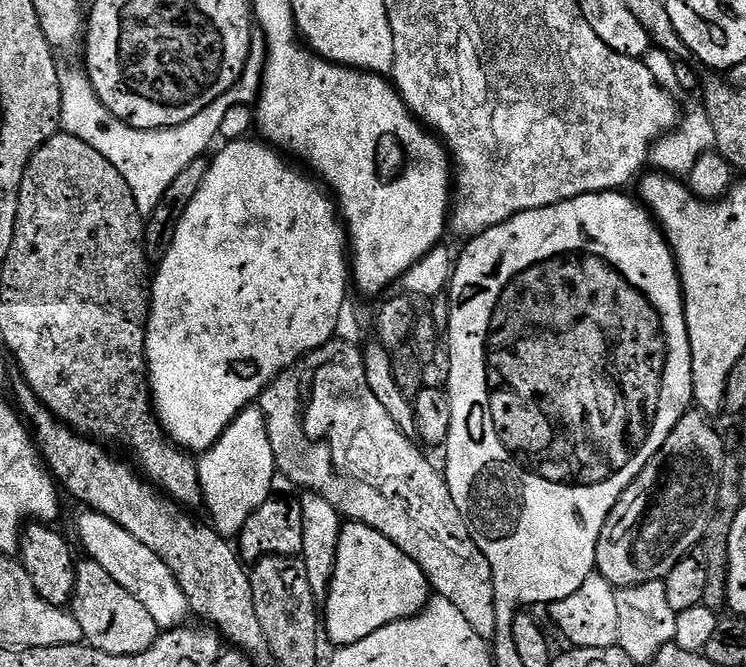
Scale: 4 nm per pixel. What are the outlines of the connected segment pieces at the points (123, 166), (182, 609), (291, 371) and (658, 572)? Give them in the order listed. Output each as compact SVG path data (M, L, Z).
M254 34L251 38L246 64L243 66L243 74L236 79L234 86L230 86L230 90L226 90L226 94L214 98L214 102L210 102L210 106L206 106L206 110L198 110L198 114L194 114L194 118L190 118L190 122L182 122L173 128L156 128L154 130L142 130L123 124L113 112L106 110L103 102L96 97L96 91L92 89L92 83L89 82L83 71L75 72L72 68L61 67L62 114L60 115L60 127L63 131L69 132L71 136L82 138L82 142L86 142L86 146L94 146L94 150L98 150L98 154L102 154L102 158L106 158L106 162L110 162L110 166L114 166L114 170L118 170L118 174L122 174L122 178L126 178L126 186L130 186L130 190L134 194L134 202L138 202L138 210L147 218L152 215L158 202L162 202L162 194L166 194L170 182L174 182L174 178L178 178L178 174L182 174L182 170L186 170L186 166L190 166L190 162L201 159L205 155L204 151L212 143L217 143L222 121L226 119L226 110L230 110L234 106L255 105L264 77L266 56L267 48L264 37Z
M91 510L81 513L76 520L76 532L80 535L81 546L88 551L85 552L87 559L98 562L98 566L102 566L102 570L106 570L106 574L110 574L110 578L122 586L122 590L134 594L134 598L146 606L150 618L154 618L157 629L181 627L187 621L184 619L190 616L190 609L186 594L182 594L170 566L166 566L166 562L162 562L162 558L154 554L150 546L142 546L134 534L126 534L126 530L122 530L122 526L110 518Z
M337 339L323 344L273 380L260 396L258 407L267 420L277 472L290 478L297 489L311 490L326 498L345 521L365 524L390 538L402 554L418 562L431 591L457 608L462 618L470 622L470 630L491 641L498 601L490 562L486 562L486 554L478 550L462 514L458 514L458 506L454 506L454 498L450 498L448 482L441 469L423 456L425 453L413 437L402 434L402 430L394 426L394 418L390 418L382 402L374 398L374 390L370 390L366 382L363 351L355 344Z
M689 410L684 413L684 417L678 422L678 426L674 426L674 430L666 438L666 442L658 450L658 454L654 454L654 458L650 458L650 462L642 470L642 474L638 474L638 478L625 490L618 502L612 507L611 514L606 518L606 526L602 526L602 534L598 538L598 550L596 551L596 572L602 578L606 578L606 582L610 582L613 588L619 590L621 588L629 588L630 586L638 586L646 582L654 582L655 580L663 581L665 576L670 574L670 570L674 570L674 566L678 566L678 562L683 556L689 555L693 551L692 548L703 541L706 534L706 522L710 522L710 518L714 514L714 506L718 498L718 486L720 485L720 471L724 465L724 457L726 449L724 449L724 440L718 433L712 429L712 424L707 415L699 410Z

